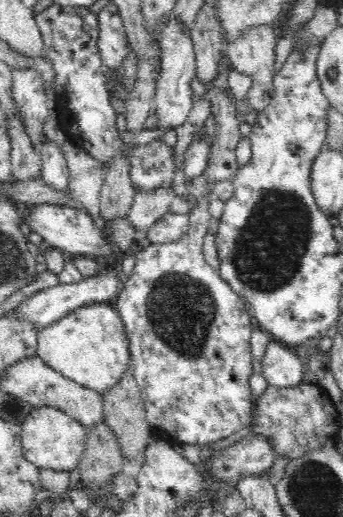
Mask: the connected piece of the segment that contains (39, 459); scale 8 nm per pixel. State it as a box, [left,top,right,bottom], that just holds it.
[20,407,87,474]

